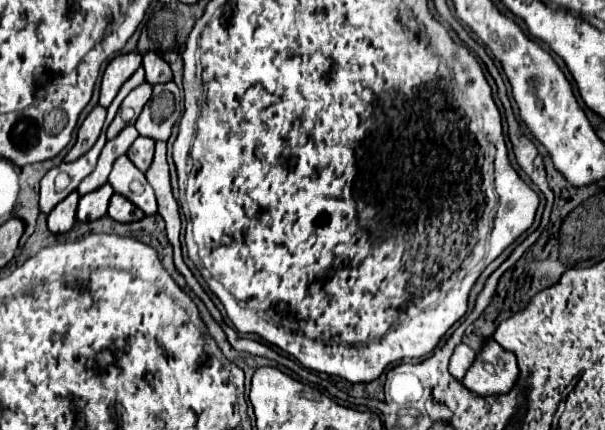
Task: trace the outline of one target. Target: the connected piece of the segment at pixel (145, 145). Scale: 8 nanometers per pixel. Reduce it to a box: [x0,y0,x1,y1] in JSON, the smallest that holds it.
[127,136,155,172]

